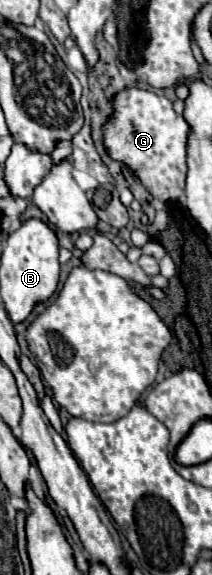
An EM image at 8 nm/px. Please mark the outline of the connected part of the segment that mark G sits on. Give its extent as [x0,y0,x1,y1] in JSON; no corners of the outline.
[104,88,190,204]

